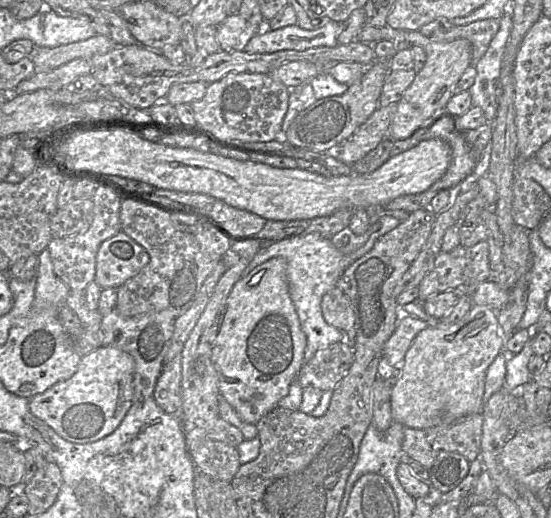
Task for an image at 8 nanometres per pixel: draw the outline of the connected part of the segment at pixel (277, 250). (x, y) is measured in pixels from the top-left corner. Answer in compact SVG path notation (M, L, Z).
M389 215L381 216L378 222L380 222L380 228L369 236L362 247L350 255L343 254L332 243L331 239L323 237L319 233L309 233L265 243L244 270L243 275L246 275L258 265L274 257L286 259L289 294L296 308L302 331L307 339L304 362L312 358L317 350L345 340L344 332L328 324L324 319L321 307L322 299L325 294L336 287L338 279L349 265L370 251L380 236L393 230L401 223L400 220Z

